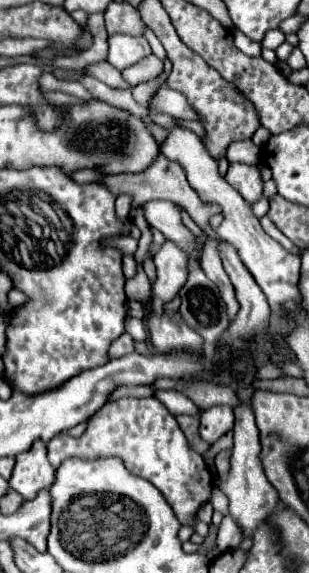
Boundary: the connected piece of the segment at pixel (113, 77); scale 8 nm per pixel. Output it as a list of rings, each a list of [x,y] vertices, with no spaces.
[[[98,61],[98,63],[90,63],[90,65],[86,65],[86,69],[84,69],[86,73],[88,71],[94,71],[94,73],[90,73],[92,77],[96,77],[96,79],[100,79],[102,83],[106,83],[108,87],[122,87],[122,89],[128,89],[128,83],[122,79],[122,75],[120,75],[120,71],[118,69],[114,69],[108,61]]]

